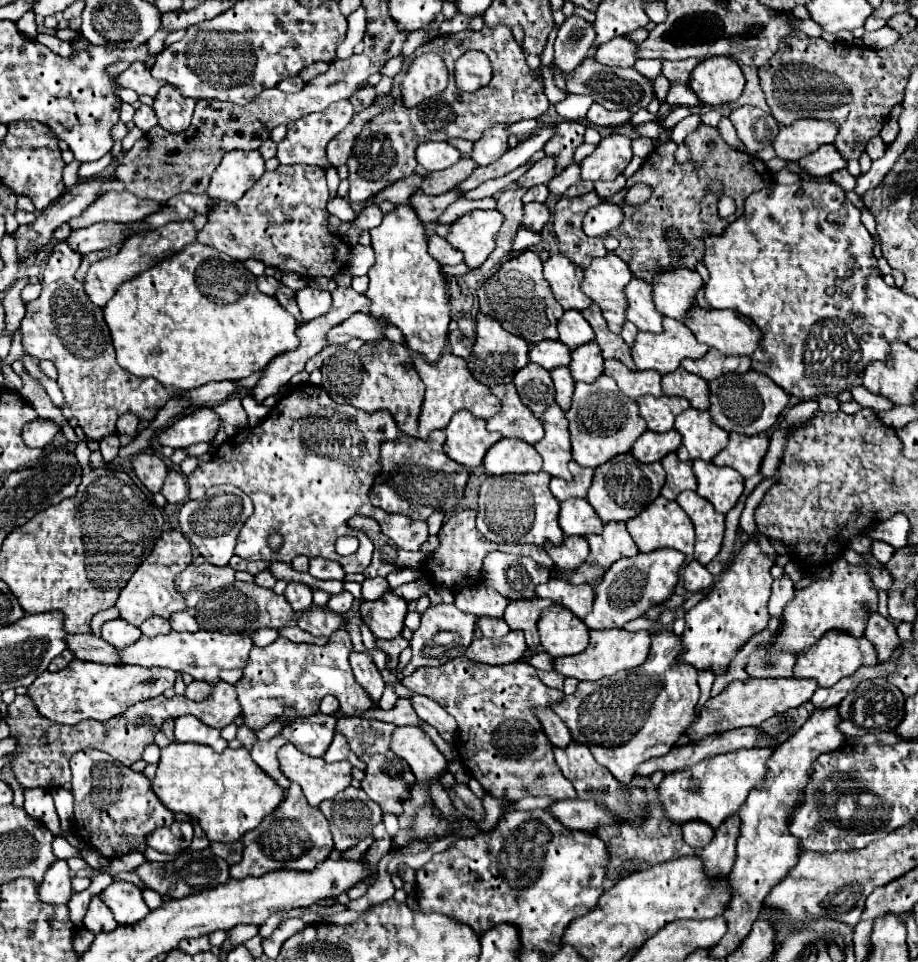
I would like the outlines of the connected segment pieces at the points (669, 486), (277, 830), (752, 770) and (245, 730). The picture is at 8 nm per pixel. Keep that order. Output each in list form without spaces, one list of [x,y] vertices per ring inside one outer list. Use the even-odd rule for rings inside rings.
[[[669,454],[665,456],[665,460],[661,460],[665,472],[667,472],[667,482],[661,488],[661,496],[667,500],[675,500],[679,492],[683,490],[695,490],[697,482],[695,476],[691,472],[691,462],[681,462],[677,458],[677,454]]]
[[[313,808],[311,812],[305,814],[295,814],[295,818],[285,816],[285,810],[275,812],[263,820],[253,832],[245,834],[243,840],[243,860],[239,864],[231,866],[231,876],[241,880],[247,876],[261,876],[271,870],[279,868],[291,868],[291,870],[313,870],[321,860],[327,860],[331,850],[335,848],[333,844],[333,834],[329,828],[329,822],[325,816],[319,812],[319,808]],[[305,820],[305,824],[301,822]]]
[[[741,748],[737,752],[727,752],[703,760],[701,764],[695,764],[685,772],[673,772],[673,776],[665,776],[657,788],[665,818],[675,824],[701,820],[717,830],[727,816],[739,812],[739,808],[747,800],[749,790],[765,780],[767,760],[771,754],[771,748]]]
[[[241,724],[241,726],[237,728],[237,740],[239,740],[245,748],[251,748],[251,746],[253,746],[253,740],[257,740],[257,736],[255,736],[255,732],[253,732],[249,726]]]

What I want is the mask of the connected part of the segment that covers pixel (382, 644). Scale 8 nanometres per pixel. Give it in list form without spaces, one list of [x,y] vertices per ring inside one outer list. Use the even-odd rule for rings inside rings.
[[[399,636],[399,638],[395,638],[395,640],[375,640],[375,644],[377,644],[377,648],[383,650],[383,652],[387,654],[387,658],[389,658],[389,660],[387,660],[387,670],[395,670],[395,668],[397,668],[401,650],[409,646],[403,636]]]

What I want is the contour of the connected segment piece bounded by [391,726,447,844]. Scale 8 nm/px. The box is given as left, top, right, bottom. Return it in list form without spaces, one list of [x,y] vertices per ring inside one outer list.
[[[397,726],[397,728],[393,730],[391,750],[393,750],[399,758],[403,758],[403,760],[411,766],[413,774],[417,776],[417,784],[415,784],[415,788],[413,788],[413,792],[411,792],[411,800],[405,804],[405,812],[399,816],[399,834],[395,836],[395,842],[401,844],[401,840],[405,840],[405,832],[409,832],[409,824],[413,822],[413,812],[417,812],[417,804],[431,804],[429,790],[427,790],[427,782],[429,782],[429,780],[433,780],[433,782],[439,780],[441,772],[447,768],[447,760],[445,760],[445,756],[437,750],[437,746],[431,742],[431,738],[429,738],[419,726]]]

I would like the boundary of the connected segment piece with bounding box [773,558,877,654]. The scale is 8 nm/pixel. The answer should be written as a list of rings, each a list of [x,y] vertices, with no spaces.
[[[835,558],[829,564],[829,578],[813,580],[807,588],[797,590],[795,598],[785,606],[781,616],[783,630],[777,636],[773,650],[803,654],[829,630],[845,630],[855,638],[861,638],[867,618],[873,612],[877,612],[877,590],[867,570],[849,564],[845,558]]]

